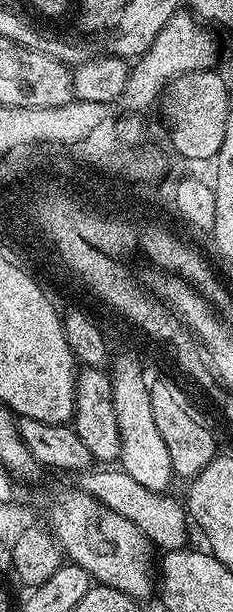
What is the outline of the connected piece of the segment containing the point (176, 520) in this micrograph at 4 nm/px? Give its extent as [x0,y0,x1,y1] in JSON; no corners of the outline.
[81,468,189,552]

